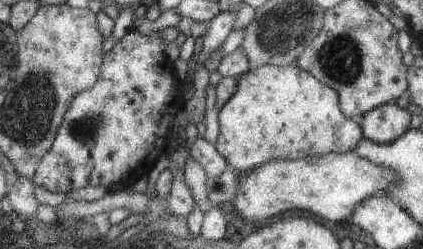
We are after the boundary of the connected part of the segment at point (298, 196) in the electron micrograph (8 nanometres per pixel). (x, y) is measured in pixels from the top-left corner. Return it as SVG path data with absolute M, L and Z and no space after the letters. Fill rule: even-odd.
M355 152L317 154L302 157L301 160L269 160L257 170L247 172L244 177L239 177L239 188L233 198L233 206L237 208L241 216L247 222L263 222L267 218L287 212L287 210L307 210L332 222L347 222L355 208L363 202L369 200L369 196L378 194L387 195L387 190L393 188L395 184L401 182L401 176L389 168L383 168L381 164L373 164L365 160L363 156L357 156Z

